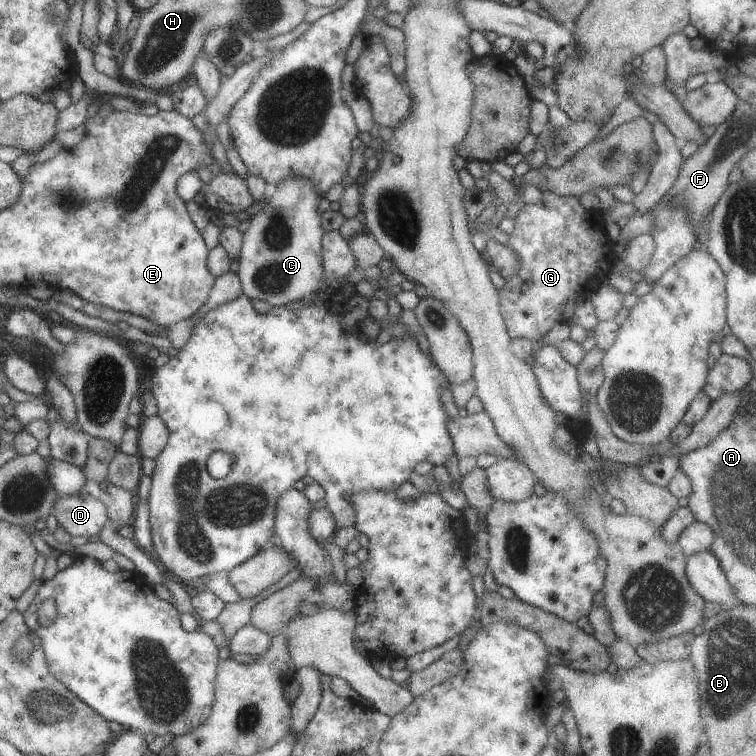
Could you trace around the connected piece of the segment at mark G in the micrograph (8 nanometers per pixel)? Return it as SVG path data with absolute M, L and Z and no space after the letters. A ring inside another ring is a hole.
M541 190L541 199L537 203L528 203L519 211L519 215L515 216L516 227L509 234L508 245L514 252L516 252L519 258L519 270L508 277L504 281L504 286L497 290L499 296L499 308L504 319L506 330L508 331L509 337L513 338L525 338L532 344L538 339L544 338L548 331L558 322L568 322L572 319L574 309L578 306L578 302L584 302L586 298L591 298L591 294L599 289L599 286L604 284L603 281L606 279L611 267L613 260L614 245L615 243L609 240L605 234L605 221L602 217L602 213L598 209L584 209L580 203L580 198L576 195L561 195L549 190Z

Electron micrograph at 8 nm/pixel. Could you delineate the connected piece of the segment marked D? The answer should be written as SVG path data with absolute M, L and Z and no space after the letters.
M83 490L58 496L54 501L52 514L56 516L58 527L71 537L84 536L89 540L98 538L109 519L104 503Z

